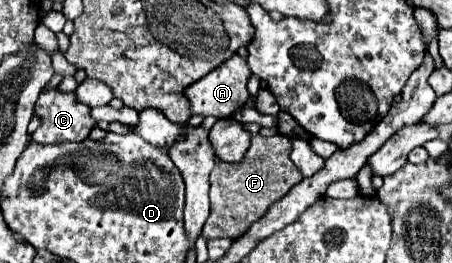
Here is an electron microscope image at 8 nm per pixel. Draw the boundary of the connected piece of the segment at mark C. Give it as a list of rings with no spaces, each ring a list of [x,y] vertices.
[[[42,92],[36,102],[36,114],[42,118],[42,126],[32,134],[32,140],[38,144],[80,142],[94,126],[90,108],[76,102],[74,92]]]

